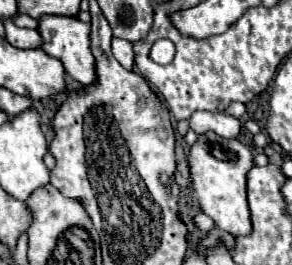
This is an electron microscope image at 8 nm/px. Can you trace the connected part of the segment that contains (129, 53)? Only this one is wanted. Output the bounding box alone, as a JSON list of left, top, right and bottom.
[111,38,135,70]

